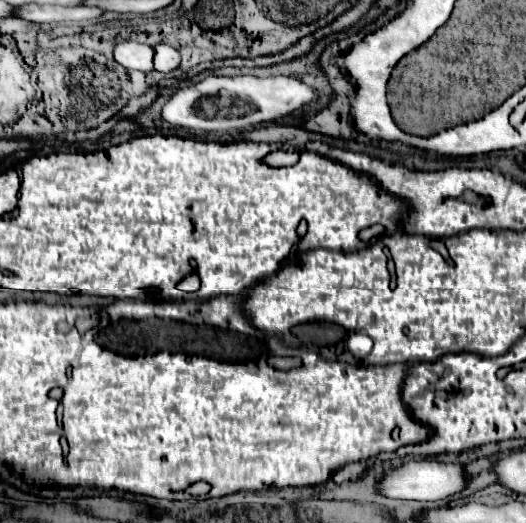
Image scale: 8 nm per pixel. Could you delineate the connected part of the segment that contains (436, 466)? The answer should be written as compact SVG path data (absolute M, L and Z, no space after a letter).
M421 460L421 462L405 462L399 468L393 468L383 474L381 482L377 484L379 494L393 498L393 500L419 500L419 502L437 502L443 500L455 492L459 492L465 486L465 474L463 466L455 464L443 464L443 462L433 462L433 460Z

